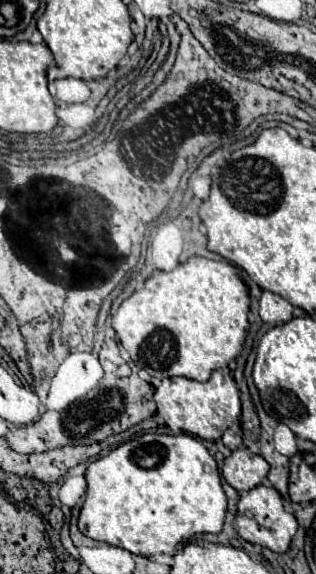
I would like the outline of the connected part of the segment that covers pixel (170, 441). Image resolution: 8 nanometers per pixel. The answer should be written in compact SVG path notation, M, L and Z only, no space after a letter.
M145 434L127 444L121 444L107 456L95 460L87 468L87 496L79 514L79 530L111 546L119 546L137 556L175 554L181 542L195 534L219 534L227 514L227 496L221 486L215 458L209 450L189 434L157 436Z

